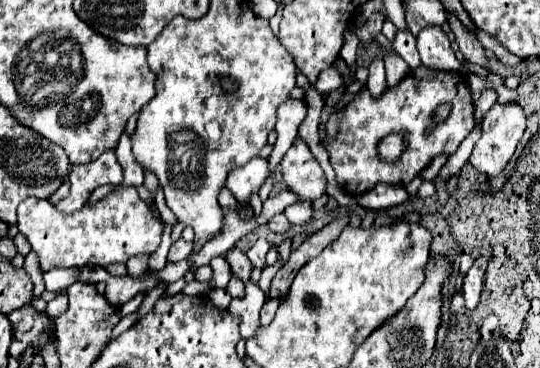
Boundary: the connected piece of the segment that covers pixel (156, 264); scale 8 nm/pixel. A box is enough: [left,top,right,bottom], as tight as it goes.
[148,224,173,270]

